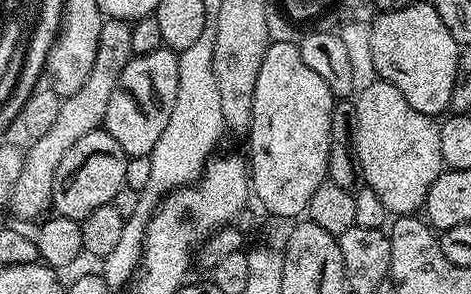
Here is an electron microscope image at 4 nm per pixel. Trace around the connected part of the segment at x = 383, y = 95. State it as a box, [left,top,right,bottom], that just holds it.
[354,80,444,215]

